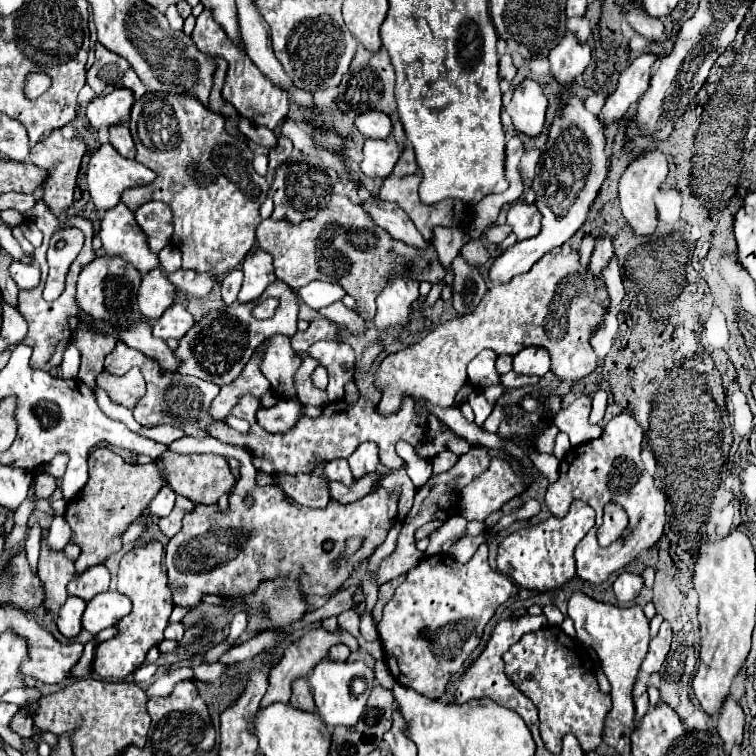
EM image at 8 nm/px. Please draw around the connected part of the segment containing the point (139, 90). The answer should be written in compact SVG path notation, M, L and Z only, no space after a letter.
M130 67L126 73L124 73L124 77L122 77L122 83L124 83L124 87L132 89L136 97L142 97L142 95L146 93L146 85L140 81L140 77L136 75L136 71L134 71L132 67Z

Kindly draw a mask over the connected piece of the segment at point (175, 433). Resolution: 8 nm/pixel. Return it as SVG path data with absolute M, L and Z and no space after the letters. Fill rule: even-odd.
M158 425L158 427L142 427L140 431L142 437L148 437L148 439L154 439L158 443L164 443L164 445L170 445L172 441L184 437L184 433L176 427L170 427L170 425Z

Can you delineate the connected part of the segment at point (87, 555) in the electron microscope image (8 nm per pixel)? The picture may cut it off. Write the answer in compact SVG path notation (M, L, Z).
M110 449L92 451L88 457L88 469L90 479L80 491L80 499L74 497L66 509L66 519L72 527L70 543L82 549L76 561L76 573L106 561L114 551L118 551L122 547L122 535L126 529L142 517L150 501L160 493L162 485L166 485L164 471L156 461L148 465L128 465Z

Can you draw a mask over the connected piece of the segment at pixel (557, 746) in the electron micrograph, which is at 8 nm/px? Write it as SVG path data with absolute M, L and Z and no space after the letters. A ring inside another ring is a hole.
M544 627L536 633L526 633L522 639L512 645L504 655L506 663L506 675L512 679L512 683L526 693L534 701L534 705L540 711L540 735L550 753L560 753L562 751L562 737L564 733L574 733L586 751L594 751L602 743L604 735L604 723L606 723L606 713L612 709L612 701L608 693L600 691L600 685L594 675L594 665L588 655L588 649L578 643L576 639L568 637L560 627Z

